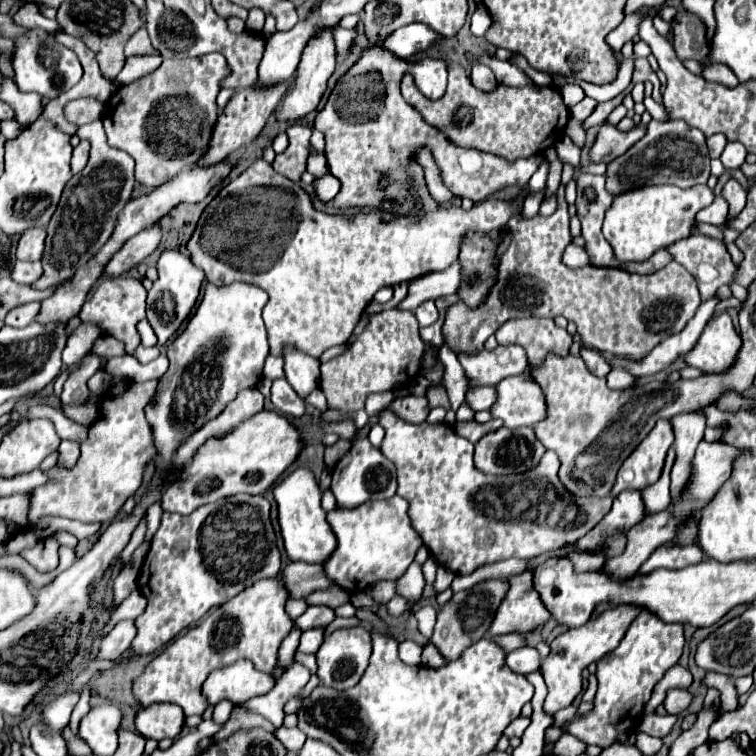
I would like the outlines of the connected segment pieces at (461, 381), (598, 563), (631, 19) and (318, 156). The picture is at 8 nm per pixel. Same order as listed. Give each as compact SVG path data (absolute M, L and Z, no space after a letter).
M446 345L440 347L438 361L440 363L446 363L442 385L444 385L444 389L446 389L448 397L450 397L452 409L456 411L462 405L464 395L466 395L466 375L464 375L464 369L462 369L458 357Z
M570 553L568 557L572 563L576 563L576 571L588 571L588 569L600 569L606 561L602 553Z
M640 13L626 15L624 21L606 37L608 45L610 45L614 51L620 51L622 45L624 45L626 41L630 41L630 39L638 33L638 25L640 25L642 19L644 19L644 17L640 17Z
M312 150L312 155L308 158L307 170L316 176L323 176L329 173L327 160L323 152Z

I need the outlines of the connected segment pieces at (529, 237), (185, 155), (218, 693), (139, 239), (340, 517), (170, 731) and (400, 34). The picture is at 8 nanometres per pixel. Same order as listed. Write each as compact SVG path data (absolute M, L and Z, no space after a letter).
M564 185L558 189L558 209L554 215L542 217L538 213L524 219L522 213L516 213L508 221L508 233L512 239L500 257L498 283L486 303L472 311L456 303L446 313L442 335L456 355L480 353L484 341L512 317L564 315L568 321L576 323L584 345L608 351L622 359L640 361L662 339L680 333L700 305L696 279L674 261L652 275L636 275L626 269L566 267L562 263L562 243L572 241L572 235L568 205L564 205Z
M208 53L204 57L188 59L188 61L164 59L164 63L158 69L154 69L152 73L140 77L134 83L118 87L114 97L104 105L102 123L104 123L108 145L114 149L126 151L136 161L134 179L140 185L154 189L154 187L162 185L164 181L172 179L174 175L178 175L180 171L190 169L192 165L196 165L196 161L200 161L204 157L204 153L208 151L208 145L210 145L212 129L218 119L216 97L220 93L222 81L228 75L230 75L230 69L228 69L224 55Z
M236 661L230 667L210 673L202 685L202 695L208 699L208 705L216 705L222 699L238 705L252 697L266 695L274 685L272 675L258 673L250 661Z
M160 225L140 231L136 237L128 239L122 245L120 253L116 253L112 257L112 261L108 261L108 265L104 267L104 273L118 277L118 275L130 271L132 267L136 267L138 263L142 263L146 257L152 255L152 251L160 245L160 239L162 239Z
M398 495L388 501L366 501L354 509L338 507L326 515L326 521L338 545L324 561L324 573L348 593L358 593L358 589L366 589L382 579L400 579L422 545L420 535L410 525L408 503Z
M152 703L136 713L134 725L144 739L174 739L182 731L184 715L172 703Z
M412 23L412 25L404 25L404 27L396 29L388 37L376 41L376 45L390 51L394 57L406 59L410 55L416 55L418 51L432 47L438 39L442 39L442 35L432 33L432 29L428 29L428 25Z

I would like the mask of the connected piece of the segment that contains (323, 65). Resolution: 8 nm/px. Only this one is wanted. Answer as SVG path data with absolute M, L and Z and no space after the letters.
M328 29L328 33L320 33L320 37L316 37L316 41L310 41L302 53L302 61L298 65L298 75L294 81L294 87L288 91L288 95L282 99L282 105L276 113L278 121L288 121L288 123L296 123L302 117L306 117L310 111L314 111L320 103L320 97L326 91L326 83L330 79L330 75L334 73L336 67L336 53L334 53L334 39L332 39L332 31Z

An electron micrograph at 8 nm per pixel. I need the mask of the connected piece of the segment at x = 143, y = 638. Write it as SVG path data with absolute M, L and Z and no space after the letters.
M262 495L224 497L188 517L164 513L138 575L138 591L148 603L136 619L138 635L132 641L132 653L136 657L152 655L182 629L202 619L210 607L224 605L248 583L276 577L278 571L280 551L270 525L270 503Z

